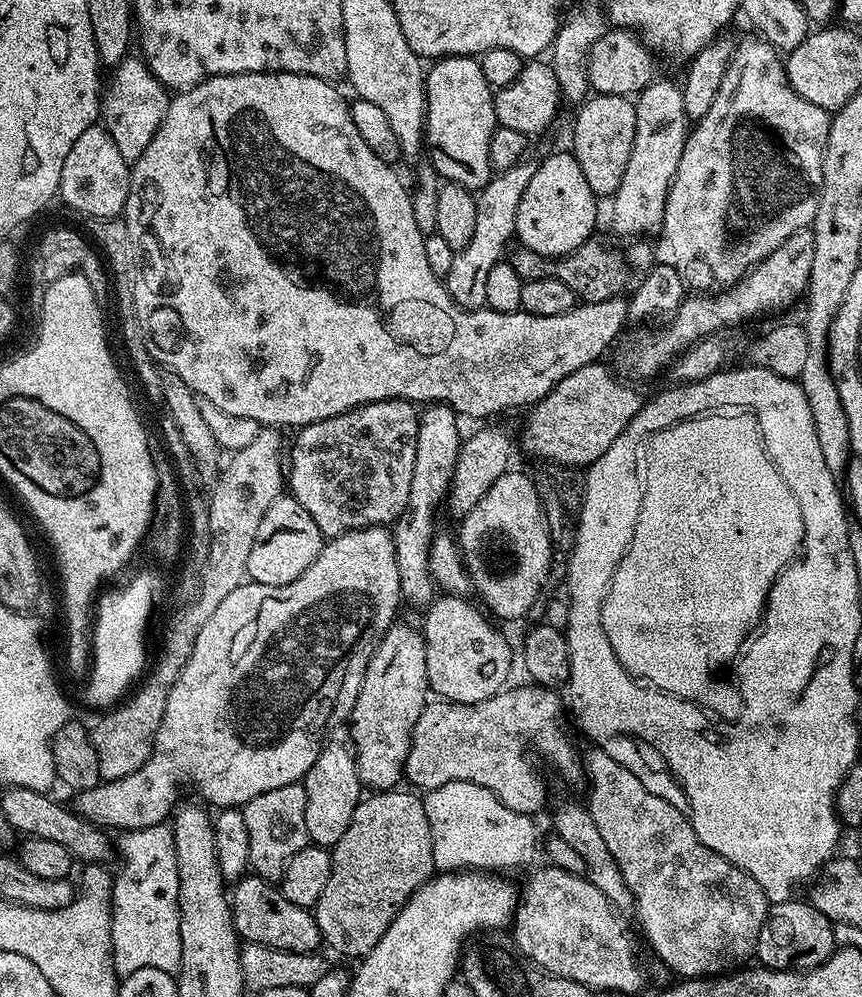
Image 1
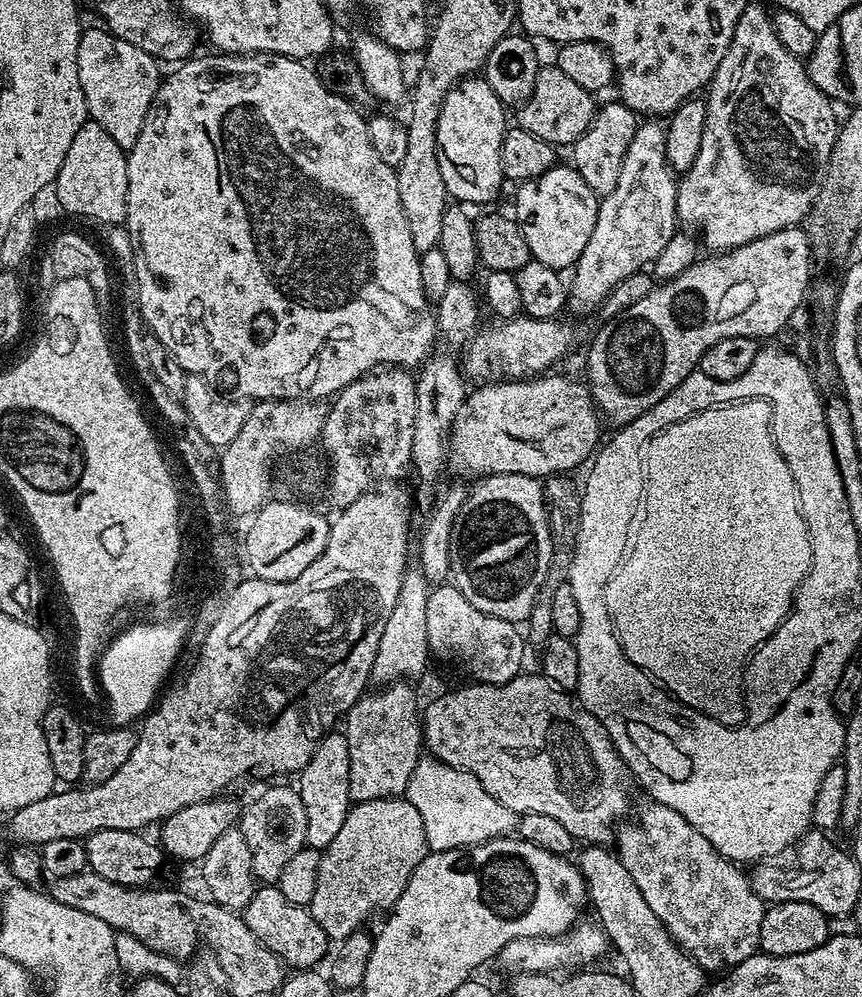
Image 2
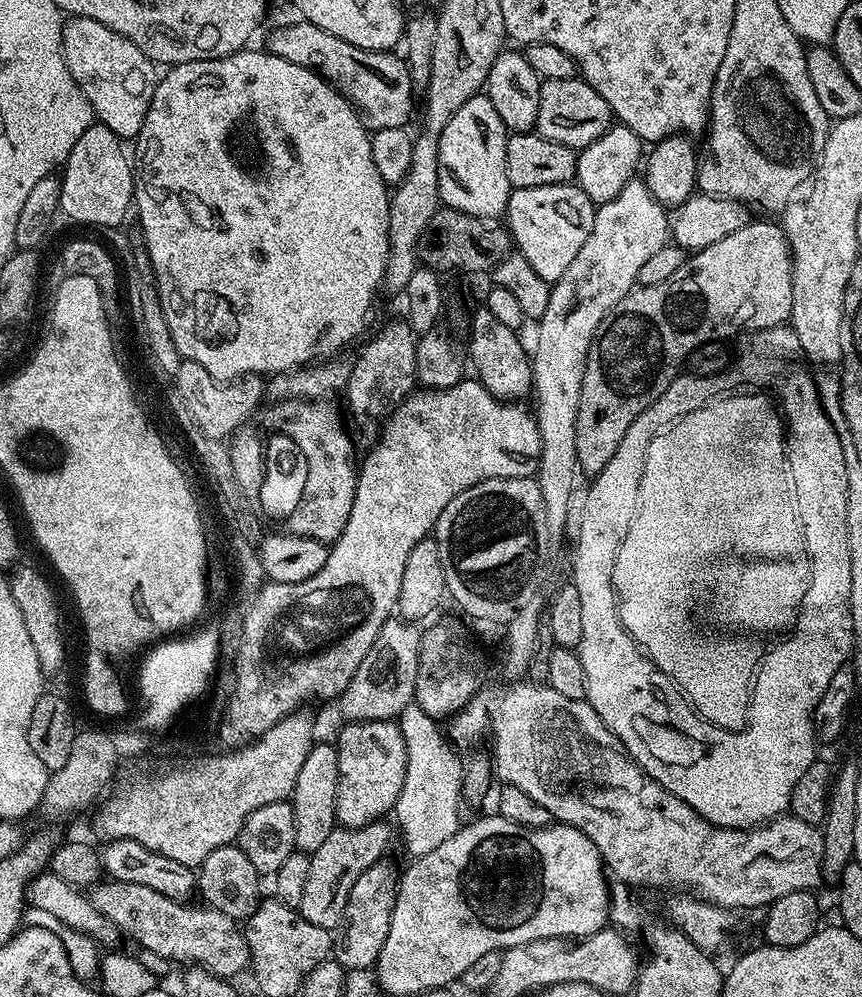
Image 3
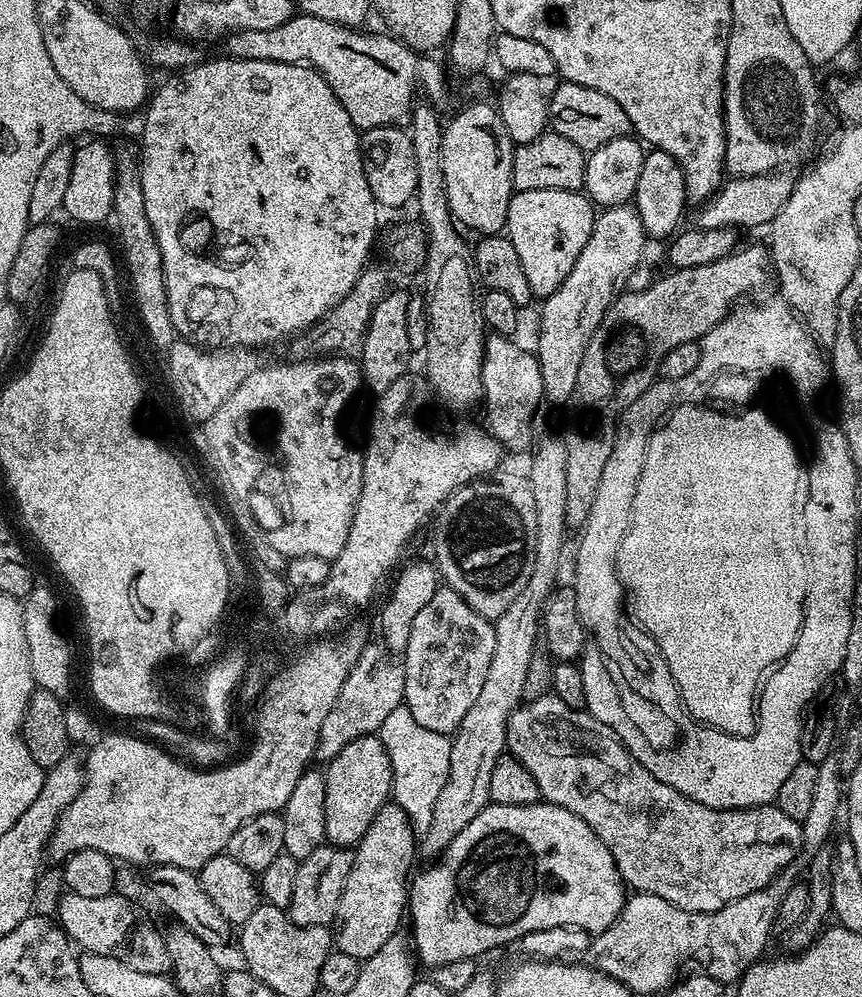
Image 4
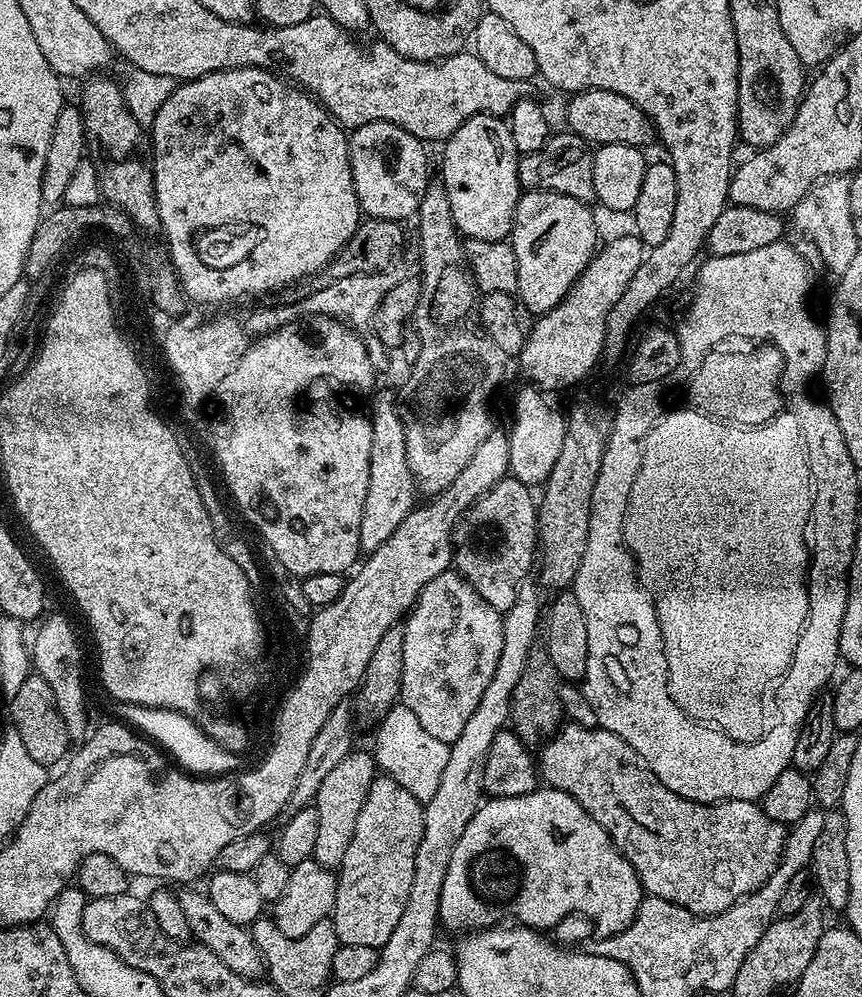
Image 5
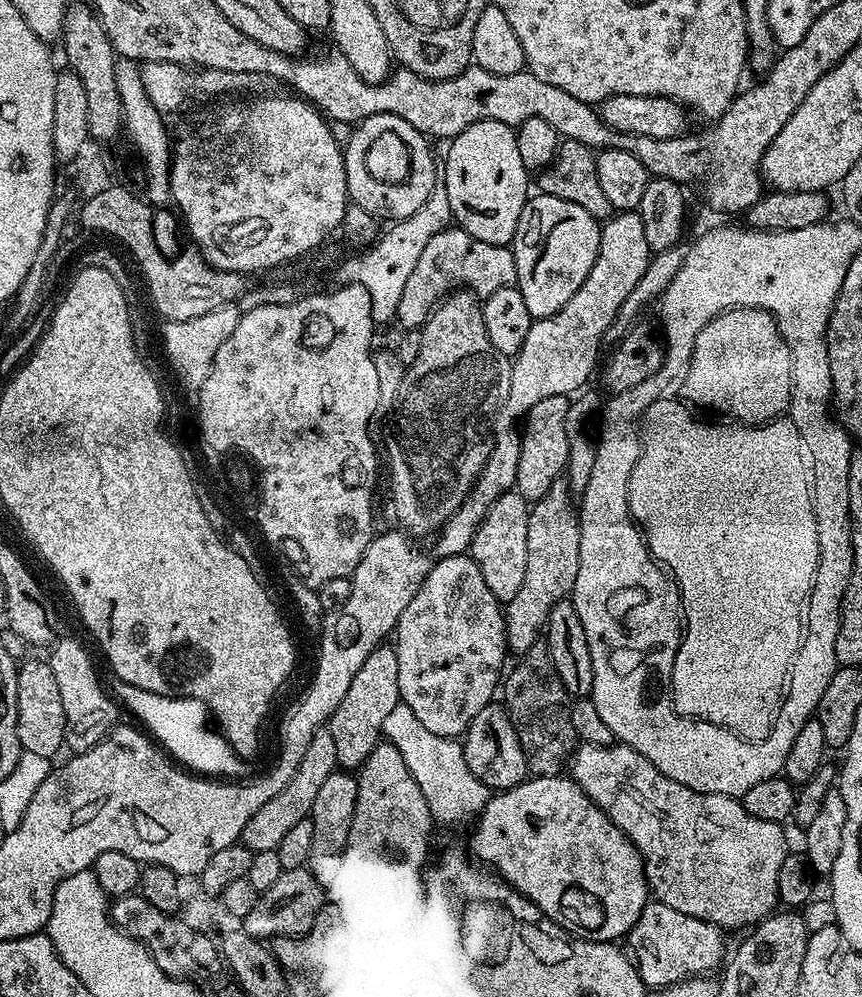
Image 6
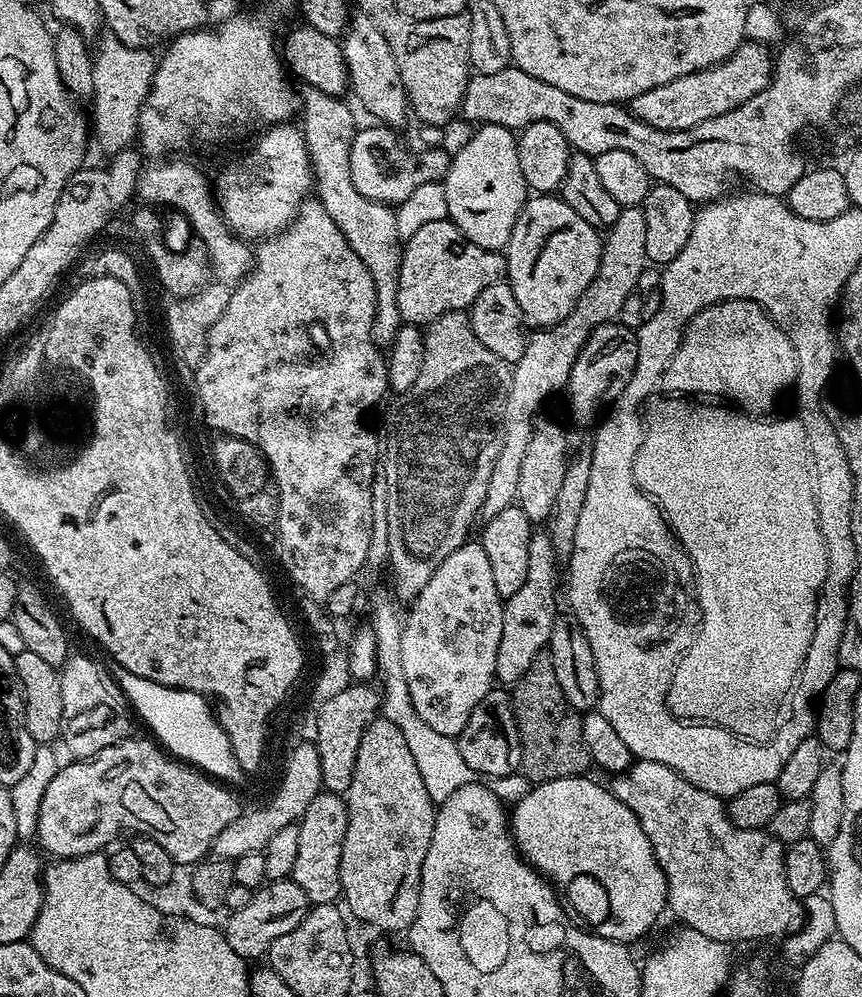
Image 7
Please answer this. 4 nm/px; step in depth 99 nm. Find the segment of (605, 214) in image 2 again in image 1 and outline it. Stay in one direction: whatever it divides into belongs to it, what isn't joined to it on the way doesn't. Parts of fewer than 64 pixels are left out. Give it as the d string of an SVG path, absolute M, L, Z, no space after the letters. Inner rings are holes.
M653 79L652 83L635 97L636 121L634 122L634 150L630 150L630 162L626 162L626 174L622 174L622 186L618 186L615 196L611 197L612 228L620 238L648 238L651 232L659 233L664 227L664 211L668 188L678 170L684 143L688 141L690 121L686 108L682 106L682 87L668 80Z

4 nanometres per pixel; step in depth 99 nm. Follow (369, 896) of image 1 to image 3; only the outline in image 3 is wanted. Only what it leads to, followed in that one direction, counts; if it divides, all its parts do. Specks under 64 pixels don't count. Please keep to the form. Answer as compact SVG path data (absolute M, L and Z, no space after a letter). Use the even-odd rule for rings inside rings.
M375 820L372 824L357 828L337 826L330 838L326 838L326 842L322 842L322 846L318 846L318 850L311 853L310 875L307 877L298 909L302 918L306 918L306 922L314 922L314 926L329 930L339 929L354 882L358 882L358 878L366 870L370 870L370 866L389 855L387 852L392 844L392 832L394 836L393 825L384 820Z

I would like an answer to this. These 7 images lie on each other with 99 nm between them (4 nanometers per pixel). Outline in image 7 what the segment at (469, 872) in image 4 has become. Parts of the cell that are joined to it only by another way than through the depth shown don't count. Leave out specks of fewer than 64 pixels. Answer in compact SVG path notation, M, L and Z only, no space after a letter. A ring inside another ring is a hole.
M587 775L537 784L510 812L510 831L521 857L541 876L560 886L576 872L596 872L612 892L612 920L594 929L597 936L633 942L644 936L666 912L668 887L662 866L634 818L611 787L595 784Z

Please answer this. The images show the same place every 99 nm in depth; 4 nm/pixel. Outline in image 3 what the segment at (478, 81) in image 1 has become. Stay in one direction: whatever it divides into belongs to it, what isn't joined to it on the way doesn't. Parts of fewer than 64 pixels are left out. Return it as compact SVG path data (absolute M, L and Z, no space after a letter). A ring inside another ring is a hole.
M485 94L470 97L450 118L442 130L438 142L440 164L440 204L445 208L462 210L478 219L500 218L508 211L508 196L512 183L506 178L506 142L508 127L494 110L494 105Z

